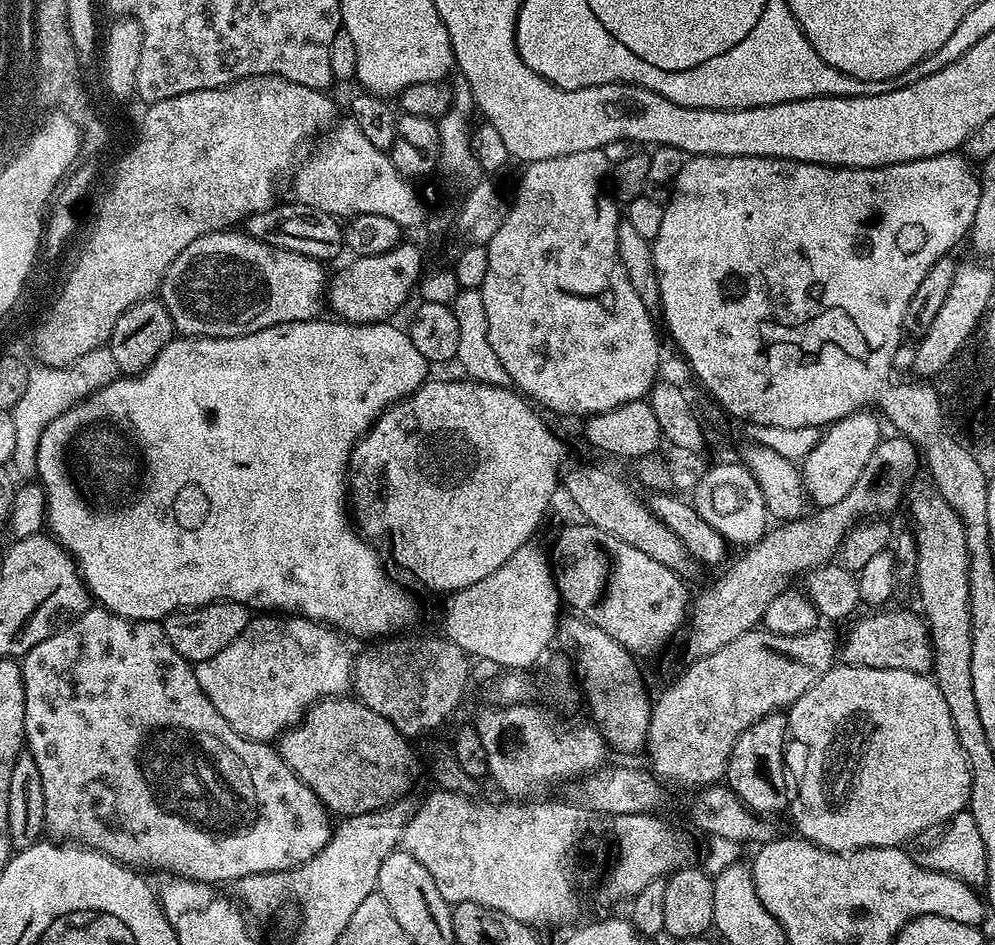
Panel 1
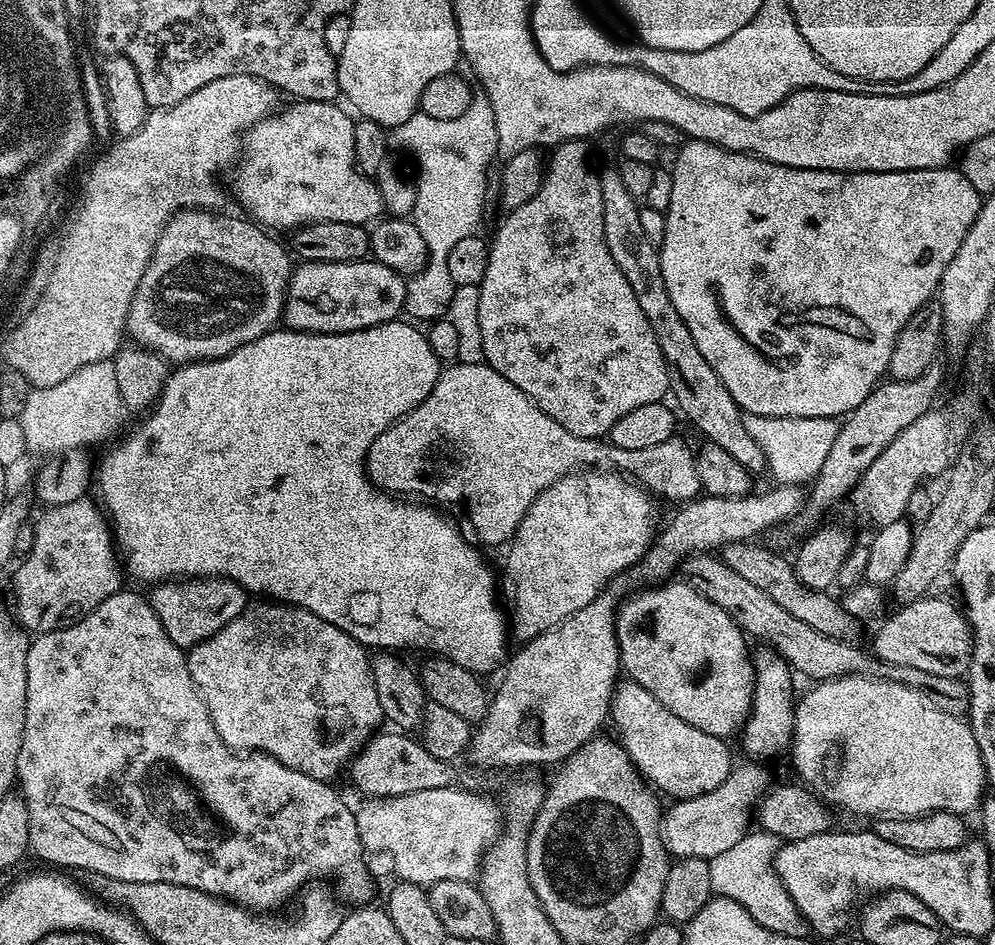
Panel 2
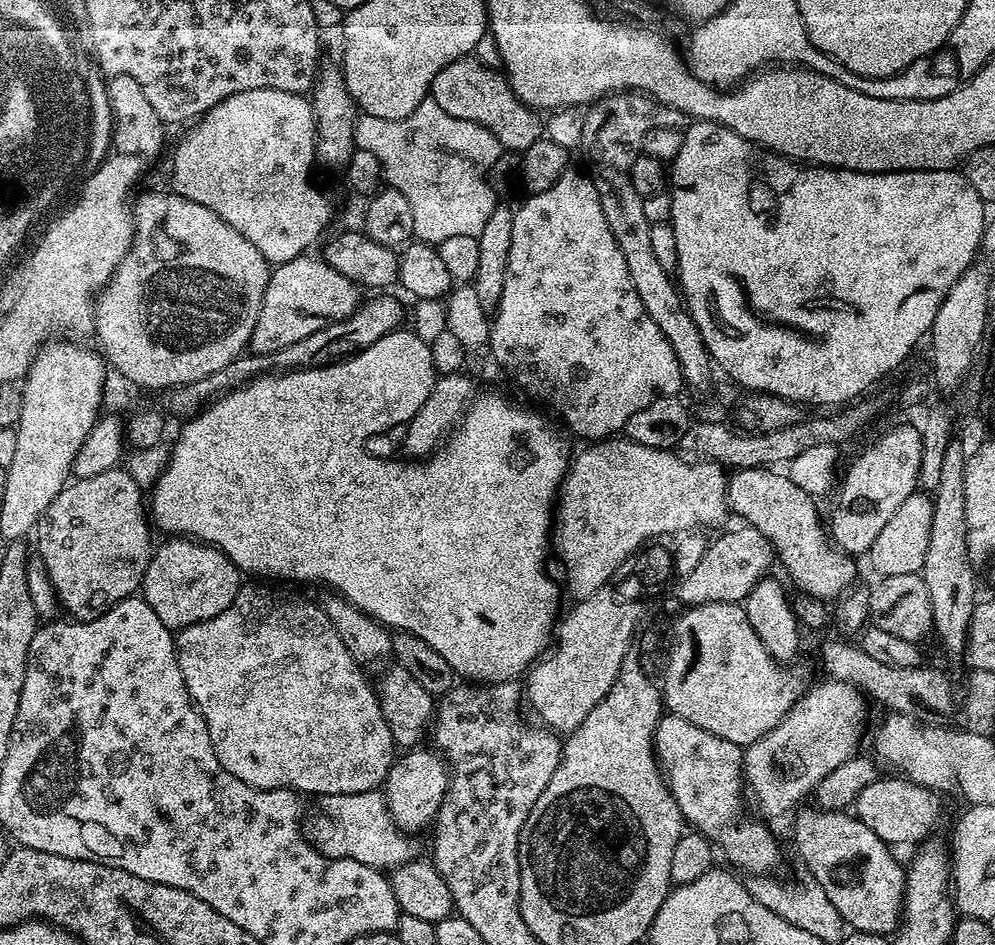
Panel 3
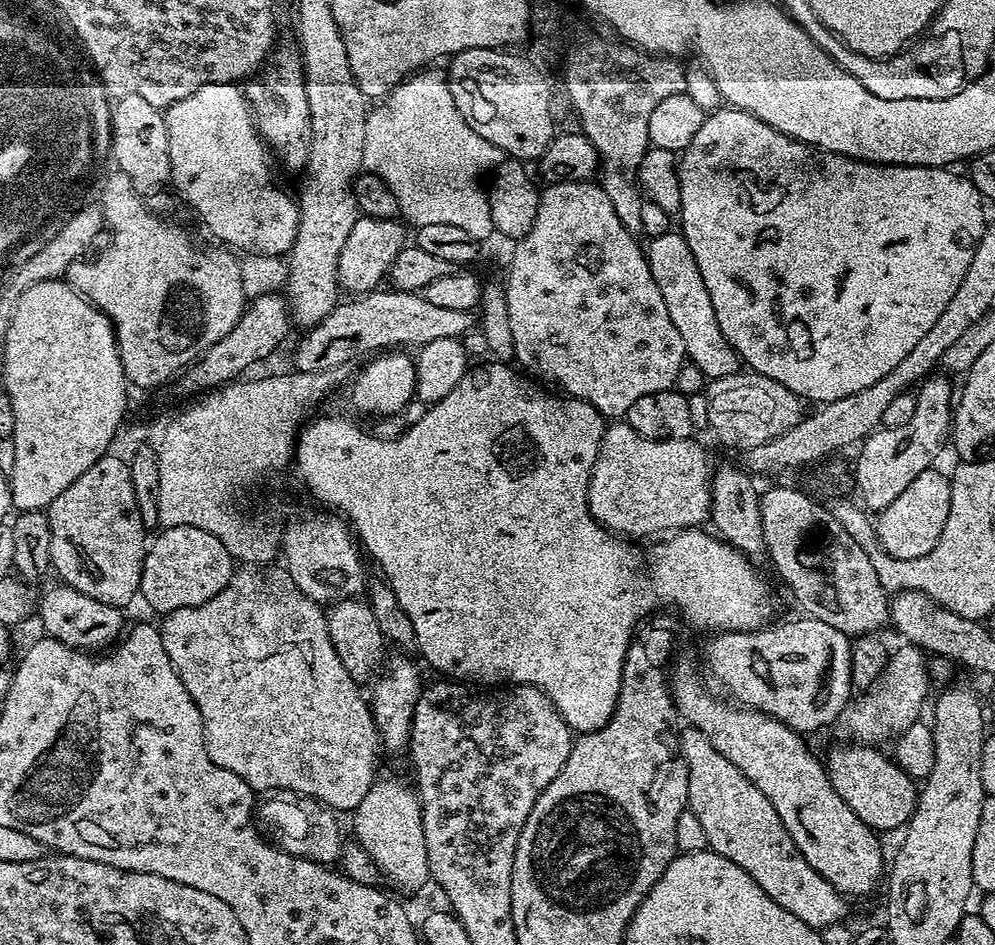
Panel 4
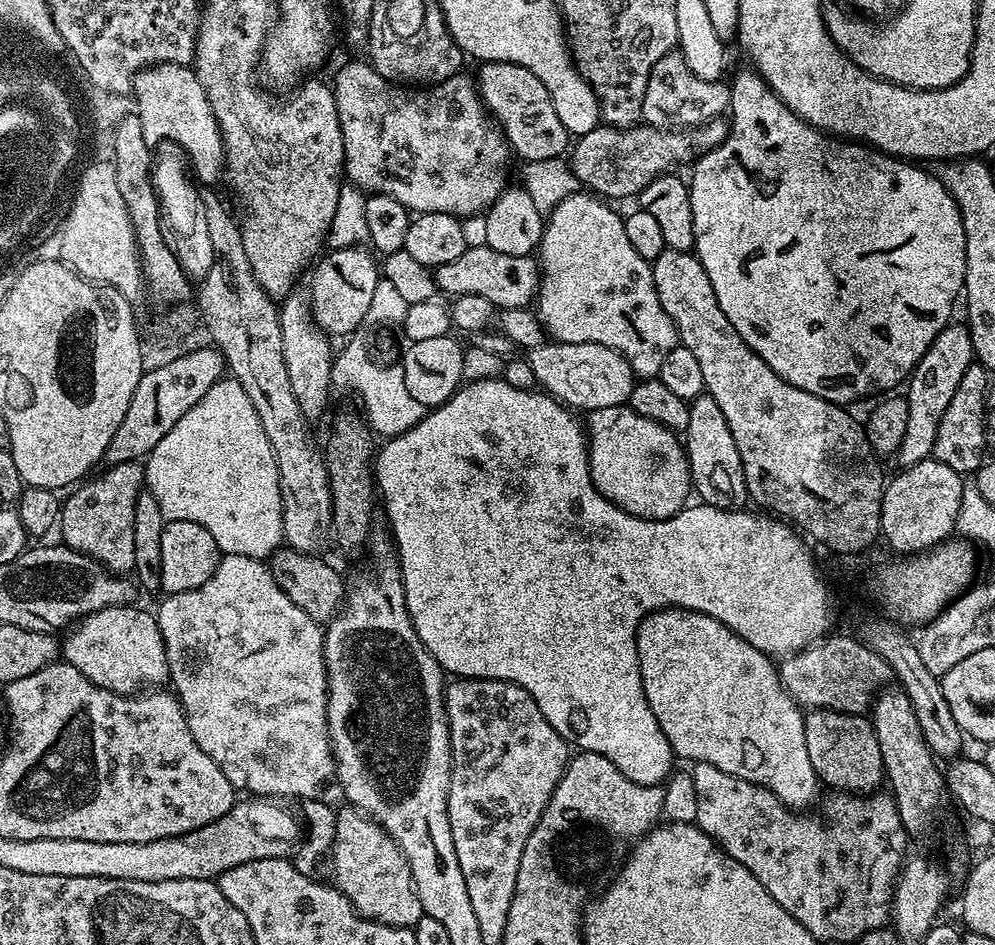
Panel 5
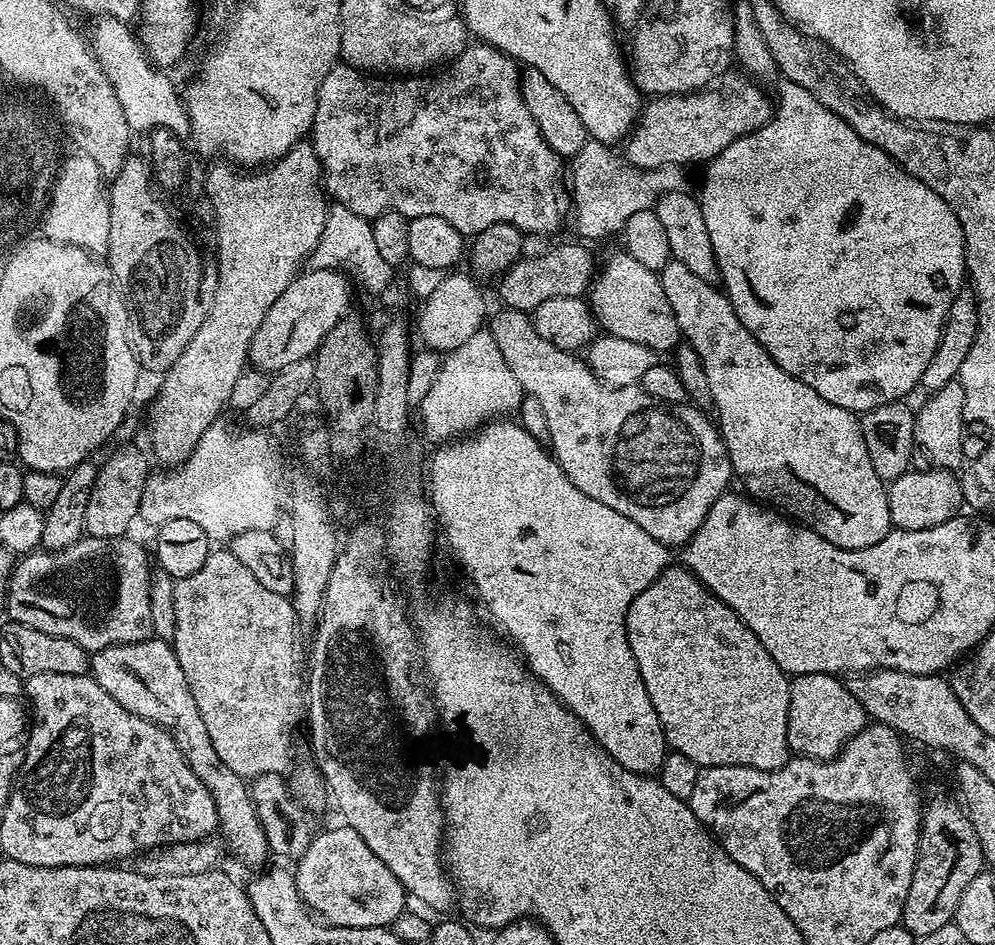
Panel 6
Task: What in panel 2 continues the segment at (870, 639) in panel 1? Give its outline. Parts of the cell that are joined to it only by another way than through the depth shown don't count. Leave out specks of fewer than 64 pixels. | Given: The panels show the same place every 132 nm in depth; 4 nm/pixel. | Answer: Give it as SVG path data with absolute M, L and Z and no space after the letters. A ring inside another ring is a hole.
M929 594L897 607L872 640L871 651L883 664L910 666L926 674L963 677L972 664L972 625L959 607Z

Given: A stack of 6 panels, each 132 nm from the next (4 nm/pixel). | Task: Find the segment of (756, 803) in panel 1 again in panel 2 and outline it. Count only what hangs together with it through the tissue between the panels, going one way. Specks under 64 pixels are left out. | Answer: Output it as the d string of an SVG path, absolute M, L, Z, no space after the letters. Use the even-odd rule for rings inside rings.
M760 646L752 656L752 667L756 669L756 682L752 692L752 713L744 724L740 744L745 757L756 762L764 762L767 756L787 753L792 743L792 731L796 729L796 702L798 691L792 681L794 669L775 648Z

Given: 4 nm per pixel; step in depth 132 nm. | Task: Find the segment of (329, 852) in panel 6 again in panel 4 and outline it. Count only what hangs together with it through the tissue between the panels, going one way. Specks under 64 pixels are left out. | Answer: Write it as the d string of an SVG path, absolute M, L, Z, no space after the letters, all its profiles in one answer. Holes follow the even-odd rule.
M377 779L370 790L366 790L366 798L358 802L350 819L352 832L356 835L355 843L364 848L377 864L379 875L404 892L416 892L424 883L429 883L430 877L420 797L409 785L408 788L400 780Z

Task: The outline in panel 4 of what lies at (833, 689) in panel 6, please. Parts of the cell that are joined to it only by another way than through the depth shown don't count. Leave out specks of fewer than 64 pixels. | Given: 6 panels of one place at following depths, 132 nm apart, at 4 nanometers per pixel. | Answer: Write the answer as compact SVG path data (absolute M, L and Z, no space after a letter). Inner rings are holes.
M851 746L852 748L832 748L826 756L828 777L838 790L838 798L866 822L877 833L892 832L903 829L912 811L916 809L917 785L896 764L891 755L883 756L881 749L876 746Z

